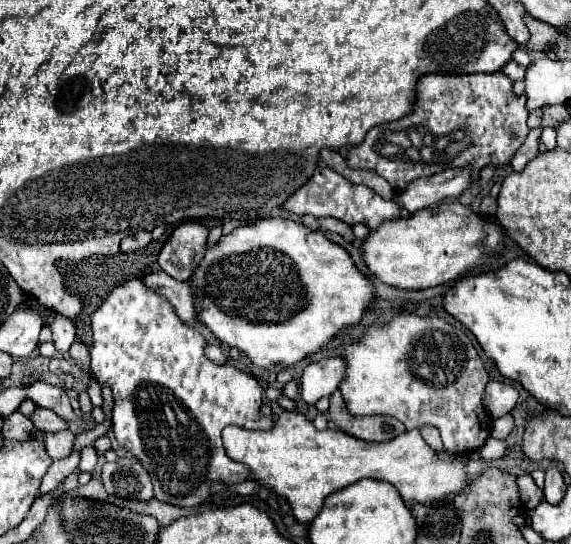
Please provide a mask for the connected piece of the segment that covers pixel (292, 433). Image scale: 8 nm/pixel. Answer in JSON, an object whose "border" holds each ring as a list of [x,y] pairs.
{"border":[[[284,411],[278,417],[274,429],[268,433],[266,431],[248,431],[248,429],[230,425],[228,429],[222,431],[222,441],[224,441],[226,453],[232,461],[238,461],[238,463],[244,463],[250,467],[250,471],[254,473],[254,481],[258,481],[264,487],[270,487],[272,491],[276,491],[278,495],[288,499],[288,503],[294,511],[294,517],[300,523],[310,523],[318,515],[318,511],[324,505],[324,499],[330,493],[340,491],[340,489],[348,487],[360,479],[366,479],[366,477],[392,483],[406,503],[414,503],[414,501],[416,503],[430,503],[430,501],[440,499],[440,497],[450,495],[450,493],[458,495],[468,487],[466,465],[468,465],[470,457],[446,453],[446,451],[436,453],[422,439],[420,431],[406,431],[406,433],[402,433],[390,441],[384,441],[384,443],[368,443],[362,439],[354,439],[340,429],[318,431],[302,413]]]}

